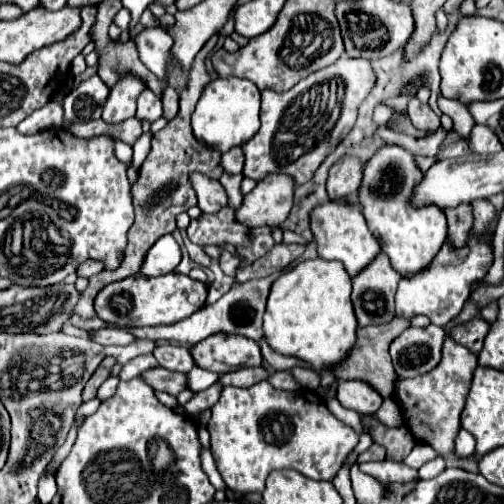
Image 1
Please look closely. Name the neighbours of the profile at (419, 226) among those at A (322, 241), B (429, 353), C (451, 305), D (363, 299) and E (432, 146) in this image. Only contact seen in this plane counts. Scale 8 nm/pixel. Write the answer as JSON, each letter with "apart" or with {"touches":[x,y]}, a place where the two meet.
{"A":{"touches":[368,226]},"B":"apart","C":{"touches":[429,263]},"D":{"touches":[391,263]},"E":{"touches":[401,147]}}

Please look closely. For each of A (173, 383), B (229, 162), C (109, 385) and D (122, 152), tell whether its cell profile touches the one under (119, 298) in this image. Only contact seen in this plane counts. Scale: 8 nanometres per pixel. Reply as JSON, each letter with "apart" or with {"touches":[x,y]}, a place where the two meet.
{"A":"apart","B":"apart","C":"apart","D":"apart"}

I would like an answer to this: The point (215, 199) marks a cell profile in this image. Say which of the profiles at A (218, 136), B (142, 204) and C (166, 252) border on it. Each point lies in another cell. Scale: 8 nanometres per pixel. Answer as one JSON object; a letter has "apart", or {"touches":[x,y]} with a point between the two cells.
{"A":"apart","B":{"touches":[192,184]},"C":"apart"}

